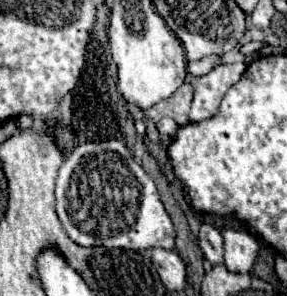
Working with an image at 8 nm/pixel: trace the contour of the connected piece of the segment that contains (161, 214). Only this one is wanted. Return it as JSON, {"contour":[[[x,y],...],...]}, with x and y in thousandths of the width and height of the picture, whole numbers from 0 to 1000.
{"contour":[[[408,470],[261,497],[206,571],[192,666],[220,774],[282,834],[610,841],[610,774],[533,605]]]}

